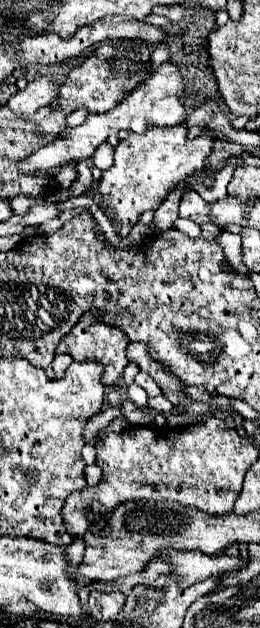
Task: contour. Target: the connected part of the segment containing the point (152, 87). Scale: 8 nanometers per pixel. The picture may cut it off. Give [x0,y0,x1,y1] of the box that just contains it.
[19,61,187,173]

